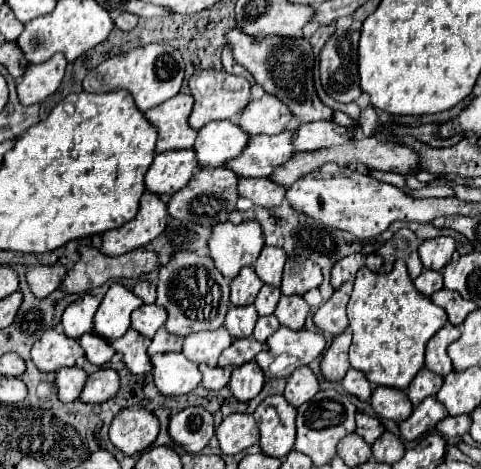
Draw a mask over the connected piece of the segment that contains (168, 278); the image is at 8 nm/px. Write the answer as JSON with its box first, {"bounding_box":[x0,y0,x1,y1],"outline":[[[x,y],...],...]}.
{"bounding_box":[157,251,229,337],"outline":[[[179,251],[171,261],[157,273],[157,305],[165,307],[169,317],[165,329],[173,335],[187,337],[197,331],[211,331],[223,325],[229,309],[229,283],[215,269],[207,255],[197,255],[191,251]]]}

